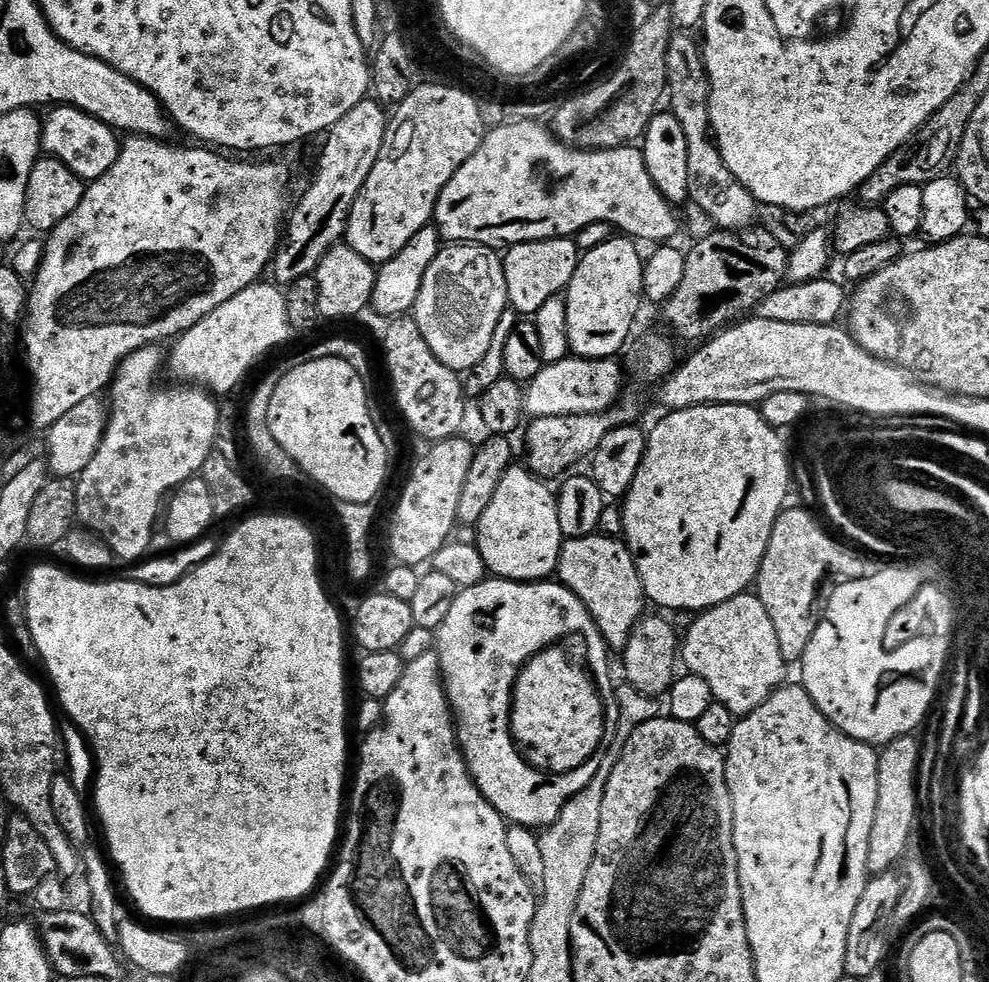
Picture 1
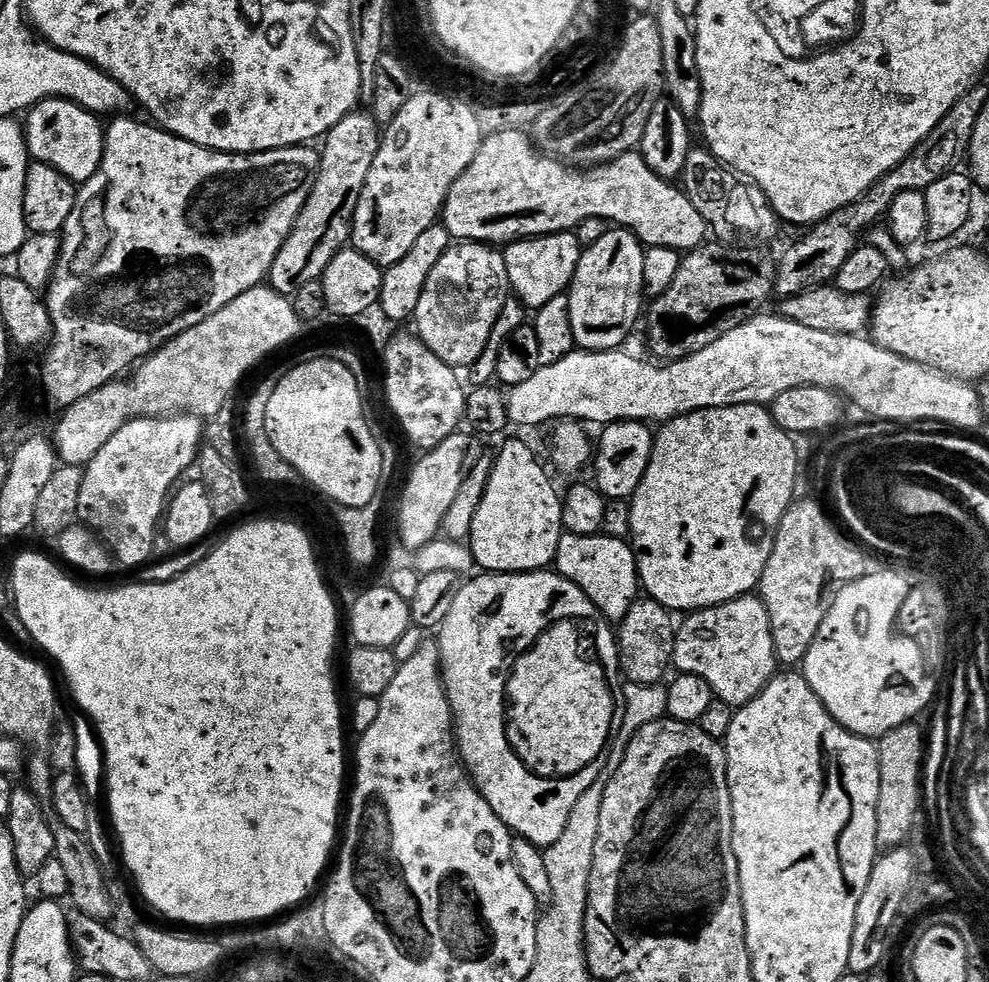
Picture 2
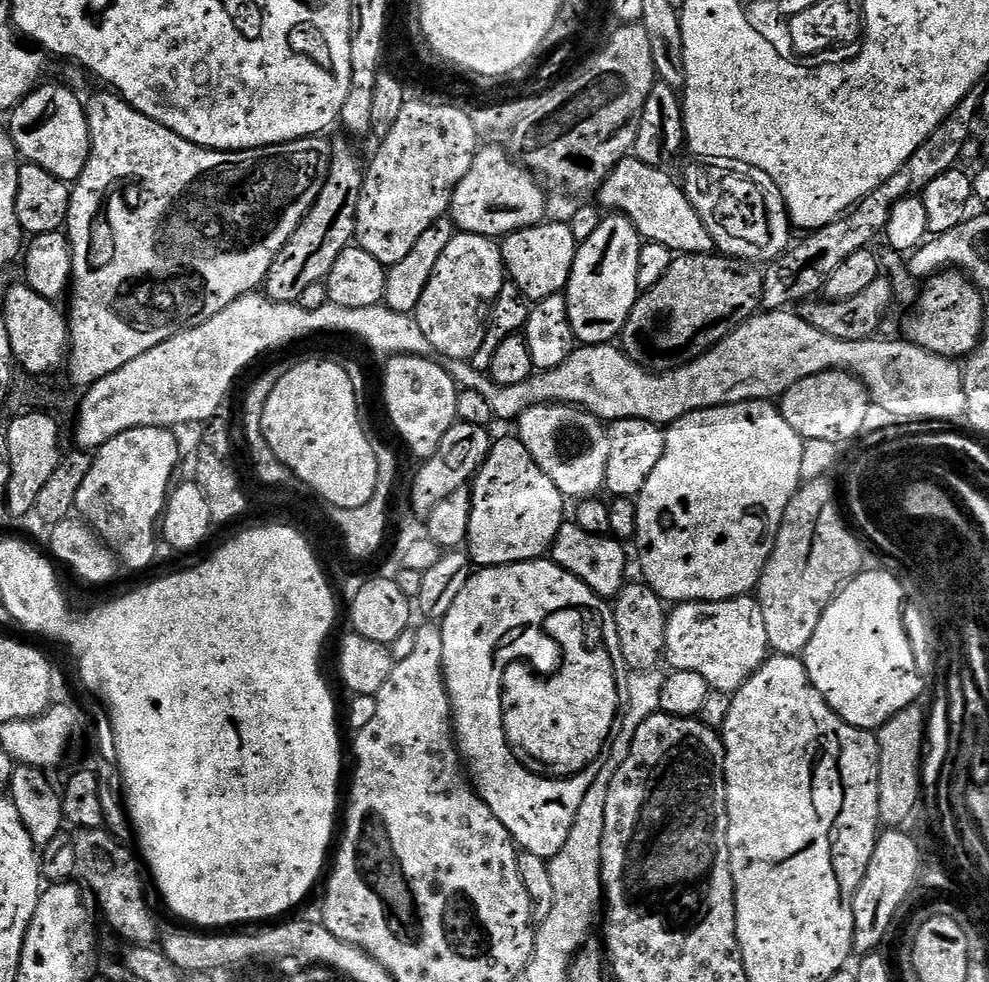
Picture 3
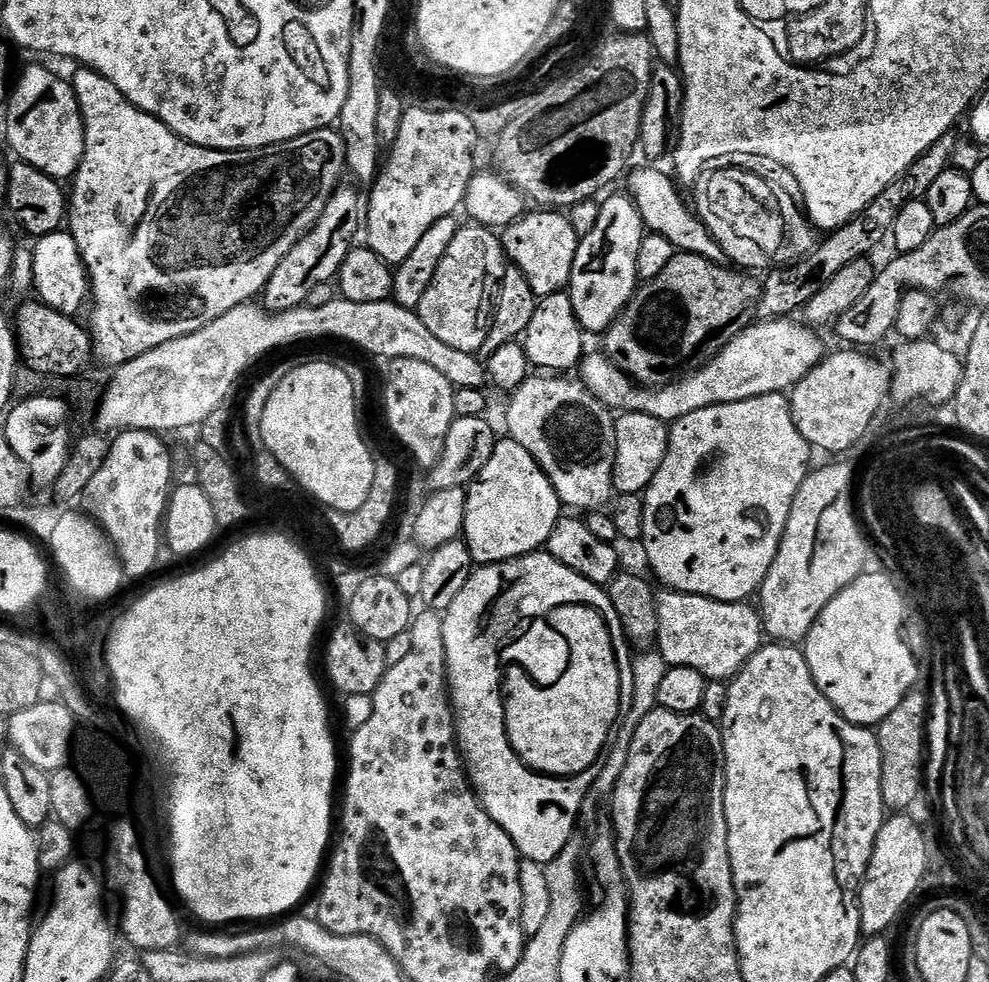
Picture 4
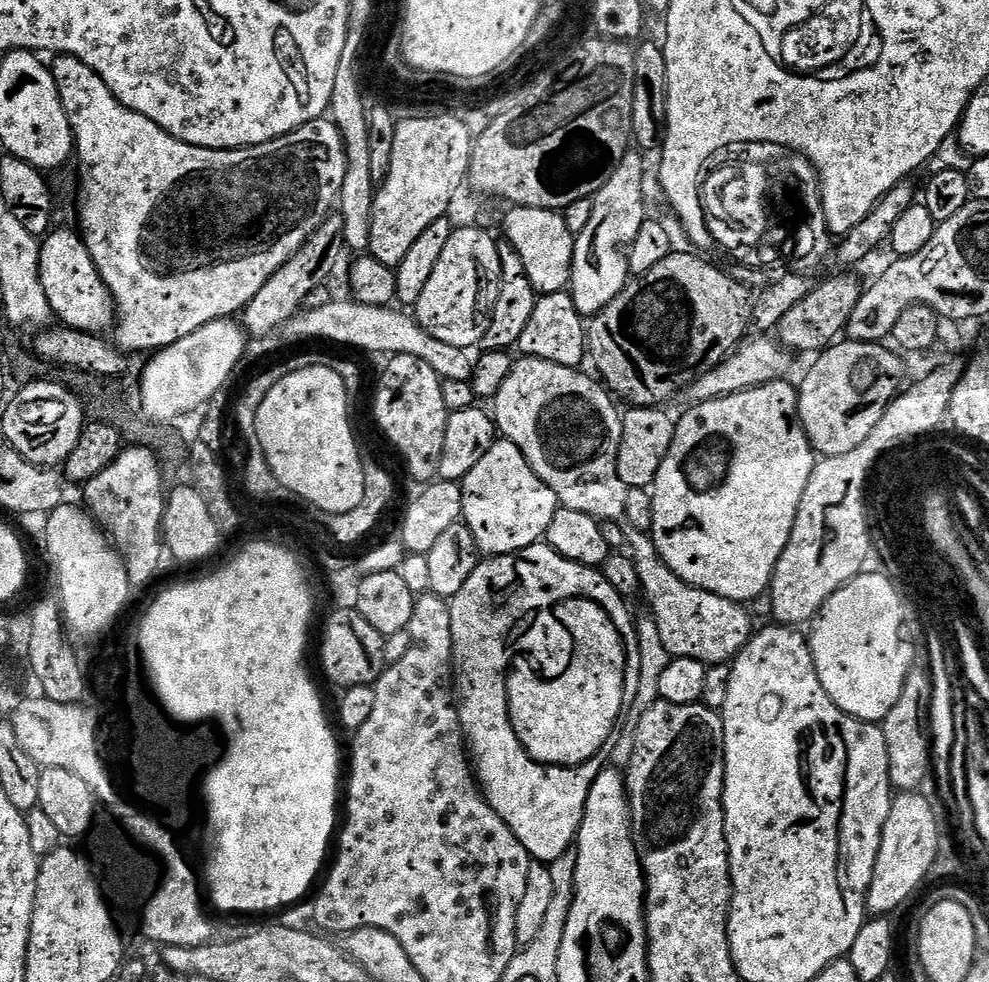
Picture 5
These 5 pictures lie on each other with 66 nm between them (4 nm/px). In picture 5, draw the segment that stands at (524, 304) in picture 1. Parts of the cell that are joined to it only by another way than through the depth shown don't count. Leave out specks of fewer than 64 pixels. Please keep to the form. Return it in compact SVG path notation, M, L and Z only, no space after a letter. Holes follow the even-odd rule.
M512 206L507 210L509 212L504 216L503 239L512 244L514 250L518 250L518 258L522 258L522 266L526 266L526 274L537 293L565 291L572 282L572 259L576 242L563 215L551 208Z

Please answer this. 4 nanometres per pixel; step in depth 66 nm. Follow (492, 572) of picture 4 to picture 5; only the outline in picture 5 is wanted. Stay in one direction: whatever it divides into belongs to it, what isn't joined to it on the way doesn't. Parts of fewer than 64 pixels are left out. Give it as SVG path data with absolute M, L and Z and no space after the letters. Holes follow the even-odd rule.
M533 546L523 548L521 552L511 552L505 556L494 556L491 558L481 559L476 565L474 574L470 574L470 578L466 578L466 586L462 586L462 590L458 590L458 594L451 597L450 600L450 626L452 627L452 659L454 661L454 688L458 693L458 707L460 709L460 727L464 729L464 738L466 741L467 751L470 753L471 763L474 765L474 775L478 781L478 787L488 805L491 806L498 815L508 824L508 829L518 838L518 842L522 842L522 846L528 852L531 859L539 863L551 864L558 857L564 856L569 849L573 847L576 833L580 831L580 823L584 817L584 807L586 806L586 798L590 794L590 786L594 782L594 778L598 778L598 774L609 767L608 749L598 750L598 754L594 758L590 758L578 768L555 768L553 764L539 764L532 759L531 755L525 751L520 744L520 739L516 737L516 732L512 729L512 719L508 717L508 665L510 663L510 648L508 652L508 635L512 632L512 627L516 623L527 621L533 612L542 610L542 606L552 606L552 600L560 600L560 596L596 596L596 600L600 600L600 604L604 604L604 608L608 608L608 612L612 612L612 620L616 620L616 624L620 624L619 631L625 634L631 633L634 628L633 618L628 613L625 597L620 596L618 590L614 590L610 586L610 582L604 577L603 571L595 568L587 568L578 562L570 562L566 558L562 558L562 554L558 554L547 546Z

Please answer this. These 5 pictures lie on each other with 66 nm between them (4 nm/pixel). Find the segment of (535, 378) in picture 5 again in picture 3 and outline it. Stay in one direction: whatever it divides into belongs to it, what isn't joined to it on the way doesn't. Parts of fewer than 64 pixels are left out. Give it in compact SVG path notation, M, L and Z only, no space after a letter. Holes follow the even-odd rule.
M538 404L520 416L517 427L518 438L530 450L537 466L567 499L591 499L600 494L610 456L610 440L607 425L596 415L575 404Z

